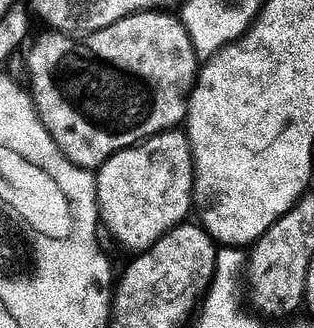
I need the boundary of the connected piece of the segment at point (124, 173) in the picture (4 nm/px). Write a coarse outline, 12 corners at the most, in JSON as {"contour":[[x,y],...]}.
{"contour":[[183,130],[98,169],[100,221],[131,253],[194,211]]}

